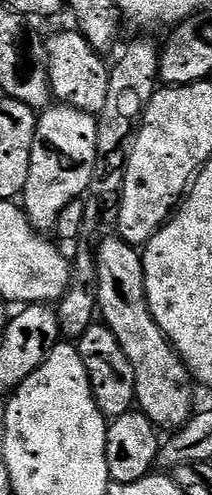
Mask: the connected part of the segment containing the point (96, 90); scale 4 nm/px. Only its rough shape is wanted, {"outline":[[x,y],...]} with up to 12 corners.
{"outline":[[76,28],[44,54],[51,95],[102,113],[110,66]]}

